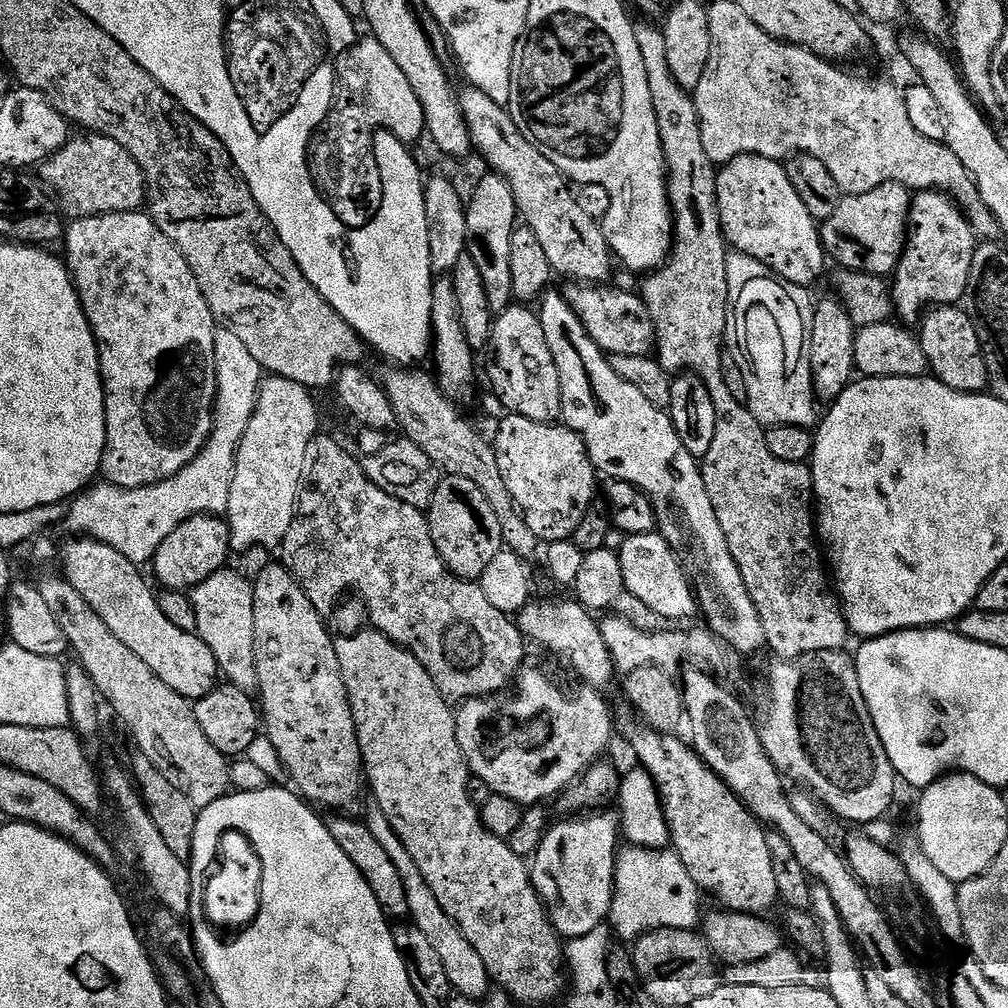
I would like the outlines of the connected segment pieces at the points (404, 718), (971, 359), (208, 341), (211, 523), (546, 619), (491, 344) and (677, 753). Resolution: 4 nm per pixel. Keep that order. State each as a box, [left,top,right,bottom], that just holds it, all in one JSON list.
[[336,626,570,1005],[918,306,989,394],[62,211,218,488],[150,516,233,590],[515,599,618,690],[486,302,563,423],[624,719,779,914]]

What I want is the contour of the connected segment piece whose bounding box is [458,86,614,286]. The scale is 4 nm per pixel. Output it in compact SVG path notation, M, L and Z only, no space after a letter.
M464 86L459 89L460 109L466 118L466 126L470 130L470 138L472 139L472 147L480 156L489 164L491 171L497 176L501 176L503 180L510 186L510 190L514 192L514 202L516 203L516 211L519 219L530 229L534 230L534 234L538 237L539 244L544 247L546 258L550 258L550 266L553 273L557 277L569 276L569 281L579 282L589 286L600 286L612 276L612 264L614 265L614 257L608 248L608 240L604 237L603 227L576 201L576 196L571 192L569 181L563 172L558 170L558 166L554 166L554 162L550 162L550 158L546 158L546 154L542 154L542 150L538 150L538 146L530 143L522 134L522 130L518 130L518 126L514 122L512 113L508 111L503 104L496 104L494 98L490 98L488 94L482 94L482 90L471 86Z

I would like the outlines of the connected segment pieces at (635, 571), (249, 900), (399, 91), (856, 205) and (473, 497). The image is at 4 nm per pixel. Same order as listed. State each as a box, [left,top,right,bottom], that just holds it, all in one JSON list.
[[618,531,698,622],[195,828,265,940],[354,34,426,145],[820,184,913,277],[426,476,504,581]]

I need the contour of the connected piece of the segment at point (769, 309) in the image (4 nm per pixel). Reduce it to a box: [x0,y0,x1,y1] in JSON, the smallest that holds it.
[726,251,818,429]

